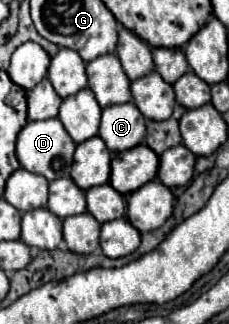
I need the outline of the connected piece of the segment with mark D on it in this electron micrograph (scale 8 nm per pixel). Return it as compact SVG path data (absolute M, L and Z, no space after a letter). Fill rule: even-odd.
M49 118L43 122L27 122L27 126L17 136L17 160L21 168L45 176L47 180L69 176L73 166L73 152L75 152L75 142L69 138L59 118Z

